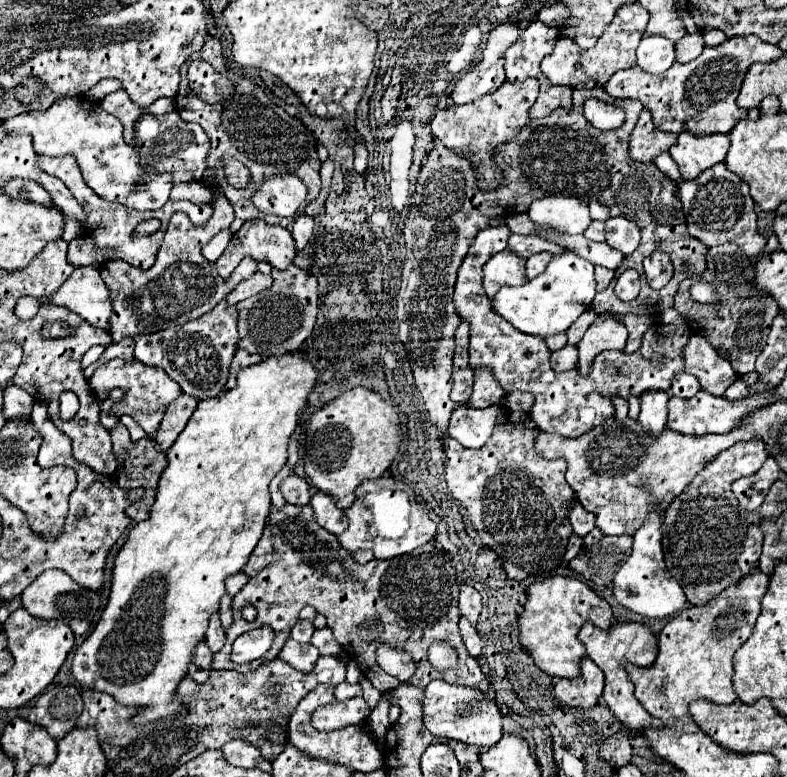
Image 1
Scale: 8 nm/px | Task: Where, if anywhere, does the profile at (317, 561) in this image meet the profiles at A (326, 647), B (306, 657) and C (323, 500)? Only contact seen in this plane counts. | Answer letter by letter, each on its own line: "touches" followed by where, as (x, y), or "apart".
A: touches (335, 638)
B: touches (282, 646)
C: touches (319, 524)

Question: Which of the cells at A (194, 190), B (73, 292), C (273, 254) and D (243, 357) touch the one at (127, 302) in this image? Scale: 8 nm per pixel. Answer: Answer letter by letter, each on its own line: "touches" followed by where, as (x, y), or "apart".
A: touches (210, 190)
B: touches (109, 297)
C: touches (234, 269)
D: apart

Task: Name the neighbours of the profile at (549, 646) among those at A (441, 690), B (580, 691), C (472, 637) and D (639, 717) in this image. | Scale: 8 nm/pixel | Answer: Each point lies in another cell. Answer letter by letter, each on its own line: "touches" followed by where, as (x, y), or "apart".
A: apart
B: touches (572, 678)
C: apart
D: touches (595, 627)

